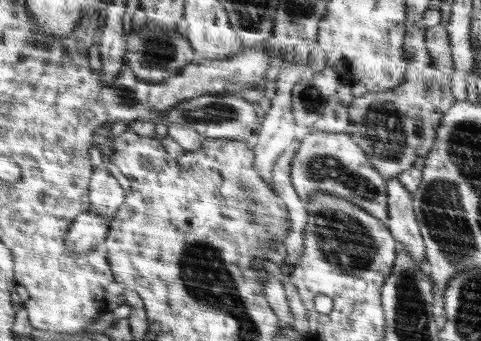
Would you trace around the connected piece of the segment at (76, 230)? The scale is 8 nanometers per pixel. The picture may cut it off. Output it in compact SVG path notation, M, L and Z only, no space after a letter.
M89 209L83 212L67 232L67 250L90 252L100 248L109 231L109 223Z

